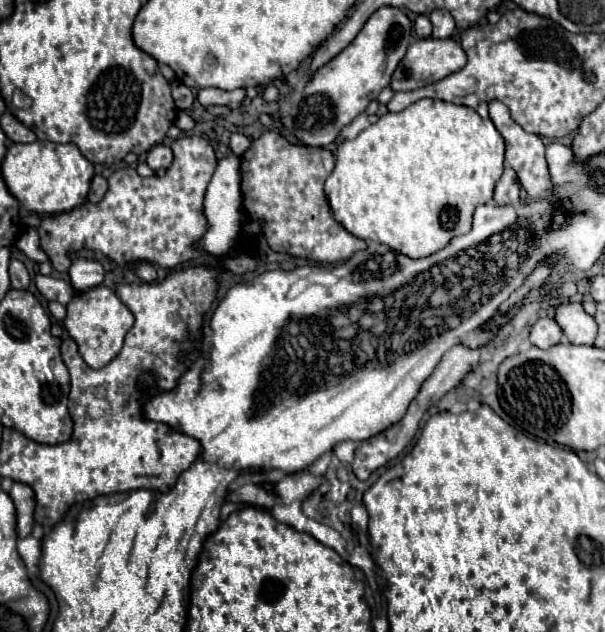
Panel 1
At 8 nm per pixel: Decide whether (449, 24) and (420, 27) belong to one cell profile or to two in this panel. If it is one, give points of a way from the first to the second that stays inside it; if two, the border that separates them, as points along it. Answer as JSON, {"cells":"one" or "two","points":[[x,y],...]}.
{"cells":"two","points":[[427,15],[428,18],[431,20],[432,25],[431,36]]}

